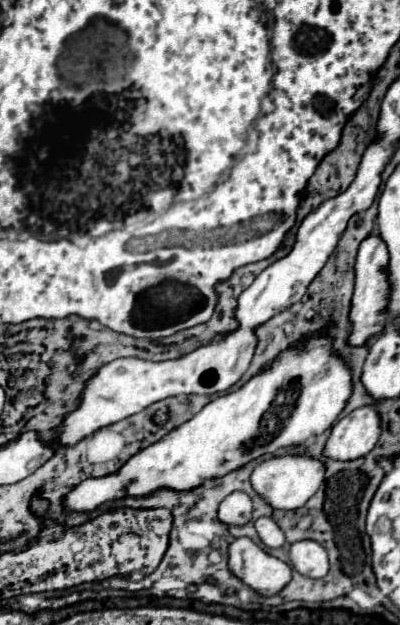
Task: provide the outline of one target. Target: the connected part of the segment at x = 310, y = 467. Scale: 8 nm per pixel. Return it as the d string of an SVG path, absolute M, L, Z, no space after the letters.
M285 454L273 456L261 464L251 474L253 488L273 506L279 510L297 510L301 508L325 482L325 464L307 454Z

